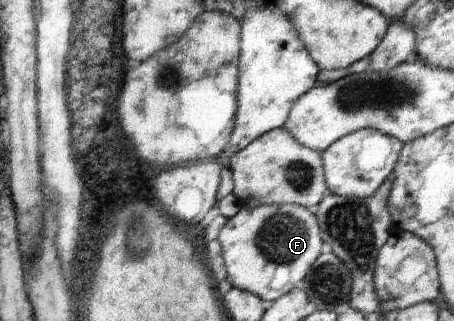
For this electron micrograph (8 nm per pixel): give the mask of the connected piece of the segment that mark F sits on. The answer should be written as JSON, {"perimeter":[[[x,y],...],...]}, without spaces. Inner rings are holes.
{"perimeter":[[[299,205],[242,207],[235,216],[228,218],[217,240],[222,246],[226,280],[236,289],[250,292],[268,305],[307,276],[319,258],[324,242],[317,217],[307,207]]]}

